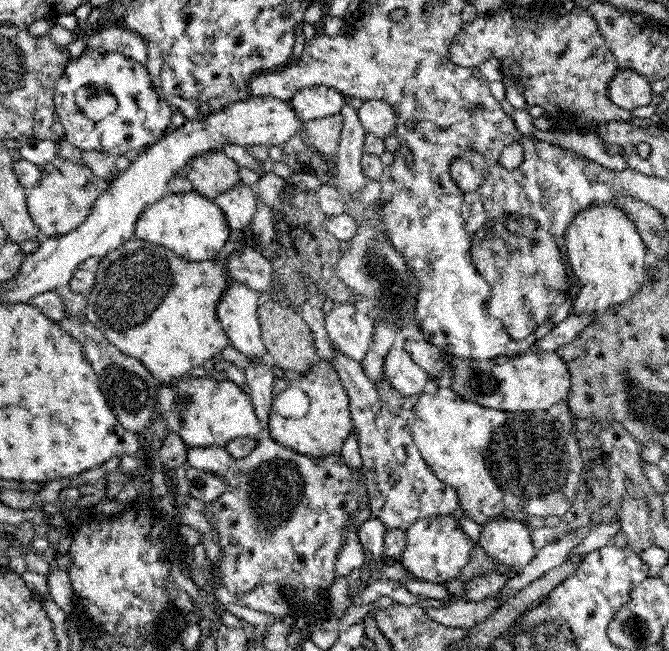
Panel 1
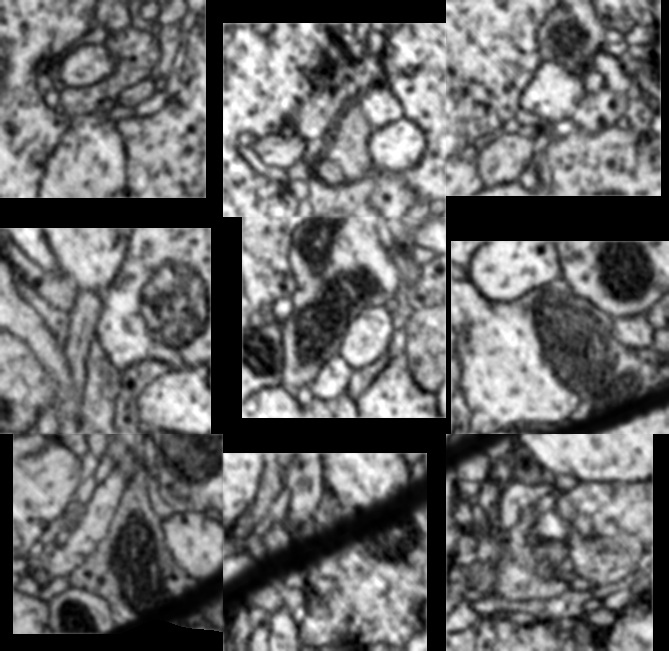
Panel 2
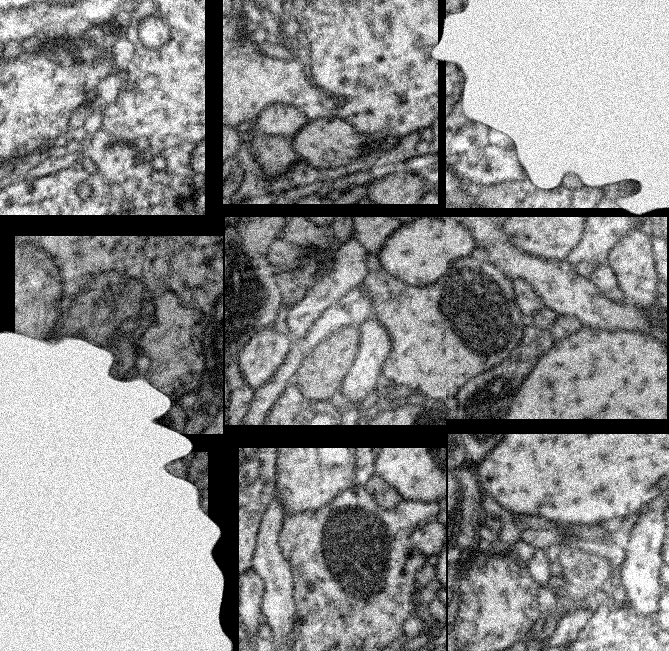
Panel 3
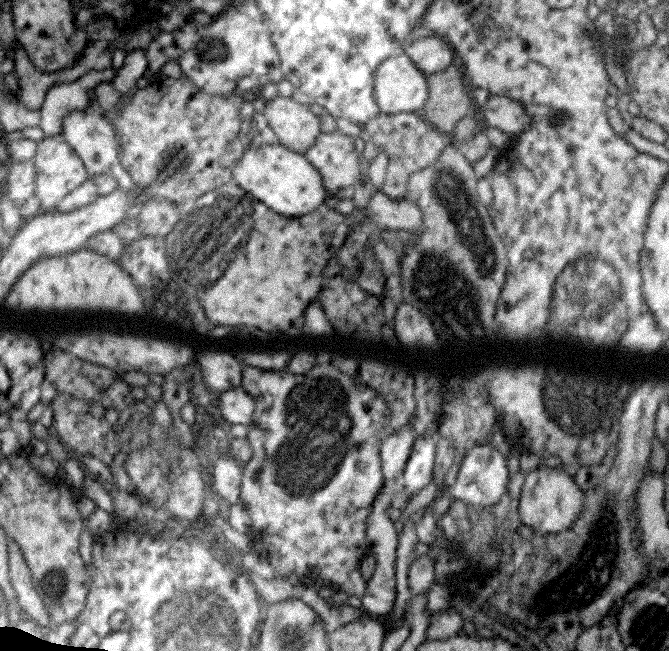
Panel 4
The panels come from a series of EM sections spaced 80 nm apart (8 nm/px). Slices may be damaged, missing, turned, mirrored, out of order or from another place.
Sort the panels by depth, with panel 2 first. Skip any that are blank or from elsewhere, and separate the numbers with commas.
2, 4, 3, 1

